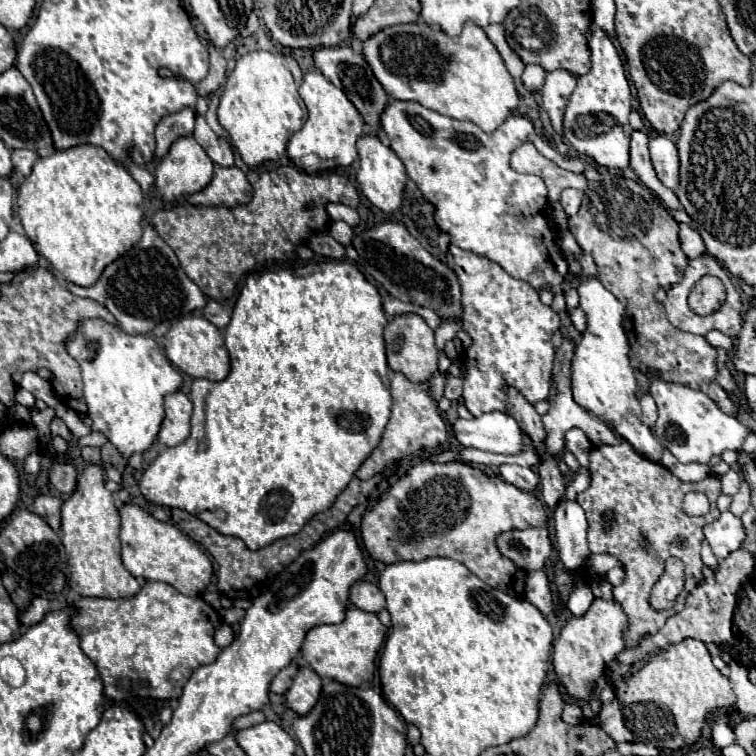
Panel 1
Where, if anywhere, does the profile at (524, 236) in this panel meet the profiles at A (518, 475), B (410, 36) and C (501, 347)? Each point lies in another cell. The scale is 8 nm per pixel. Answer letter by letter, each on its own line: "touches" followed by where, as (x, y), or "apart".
A: apart
B: touches (454, 118)
C: touches (498, 264)

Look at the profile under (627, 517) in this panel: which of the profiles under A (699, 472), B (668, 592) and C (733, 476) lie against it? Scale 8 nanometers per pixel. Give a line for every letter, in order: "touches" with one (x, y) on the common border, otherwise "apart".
A: touches (678, 478)
B: touches (650, 591)
C: touches (721, 485)

